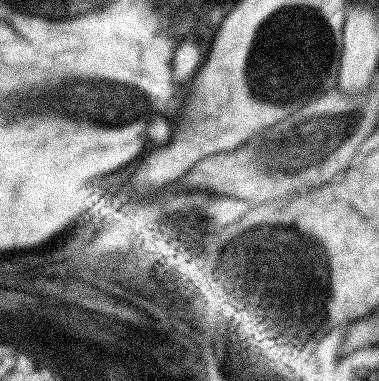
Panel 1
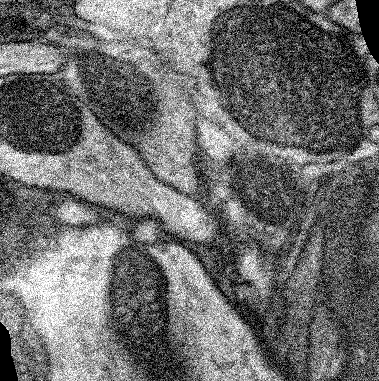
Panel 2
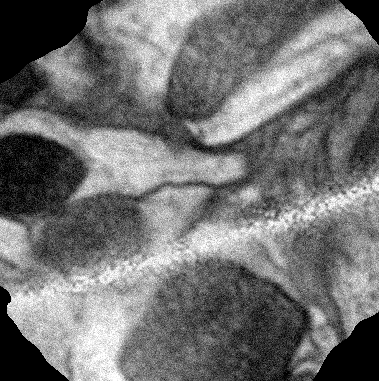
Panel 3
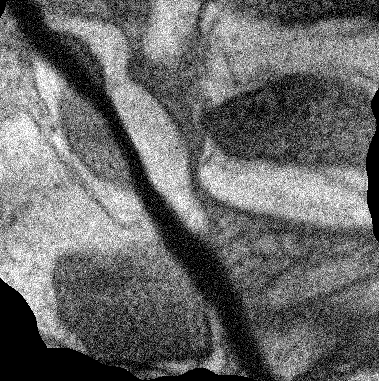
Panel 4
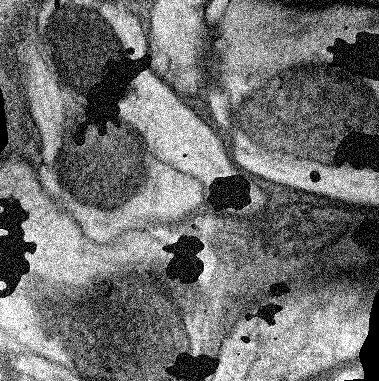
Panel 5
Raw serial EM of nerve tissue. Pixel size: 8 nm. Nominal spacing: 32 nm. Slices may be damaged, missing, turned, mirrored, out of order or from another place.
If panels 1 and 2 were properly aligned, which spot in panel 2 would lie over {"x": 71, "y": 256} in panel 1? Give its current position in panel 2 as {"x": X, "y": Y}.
{"x": 264, "y": 295}

